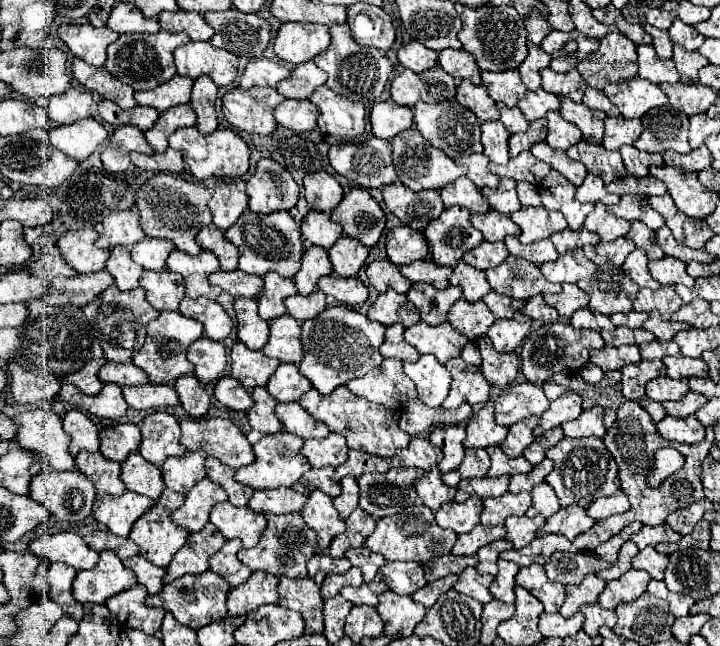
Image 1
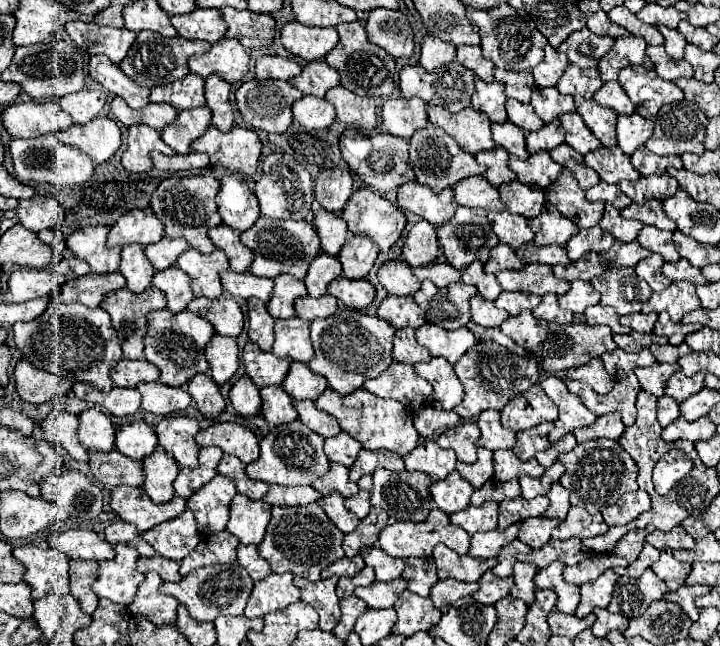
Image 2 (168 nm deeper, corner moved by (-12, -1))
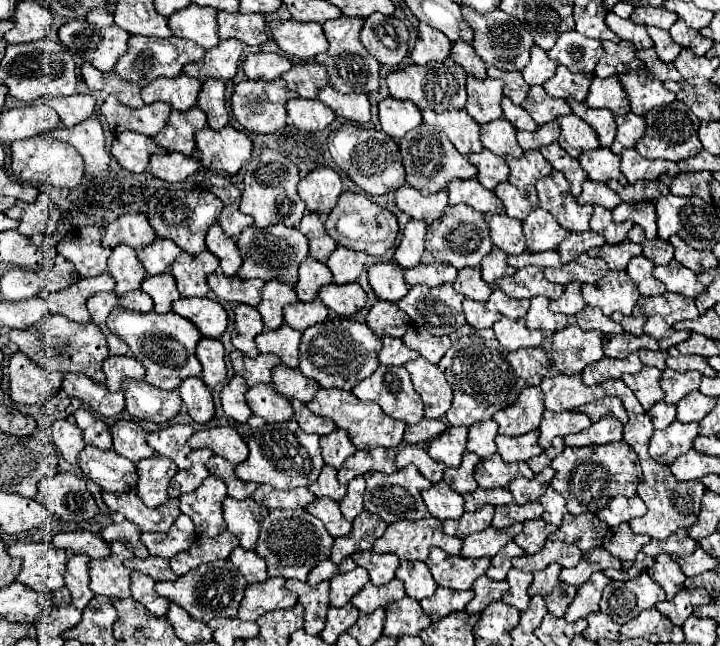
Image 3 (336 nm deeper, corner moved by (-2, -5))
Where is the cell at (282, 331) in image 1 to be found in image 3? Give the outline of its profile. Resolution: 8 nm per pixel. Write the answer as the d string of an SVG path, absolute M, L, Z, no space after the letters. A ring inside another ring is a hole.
M282 325L274 331L262 331L256 337L256 347L260 353L274 353L282 359L288 367L298 367L298 345L300 345L300 331L292 329L290 325Z

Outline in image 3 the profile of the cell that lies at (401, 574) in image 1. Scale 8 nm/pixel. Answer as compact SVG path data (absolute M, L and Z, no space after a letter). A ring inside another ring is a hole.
M400 561L400 567L396 569L396 577L404 583L406 595L414 597L416 601L430 597L438 587L428 567L422 561Z

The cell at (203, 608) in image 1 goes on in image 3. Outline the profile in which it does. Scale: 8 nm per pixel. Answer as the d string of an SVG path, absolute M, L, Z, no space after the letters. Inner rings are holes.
M226 559L226 561L214 561L214 563L200 565L198 569L190 569L186 575L178 577L178 581L174 583L166 583L166 581L156 583L156 593L180 605L182 609L186 609L190 617L202 623L208 623L210 619L216 619L216 617L236 617L246 585L248 583L242 577L242 573L234 567L234 563Z

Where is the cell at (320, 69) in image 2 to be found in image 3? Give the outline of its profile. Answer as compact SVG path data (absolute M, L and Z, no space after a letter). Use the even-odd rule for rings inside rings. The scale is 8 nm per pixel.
M316 61L300 63L300 65L294 65L288 73L284 73L282 79L300 97L304 97L304 99L316 99L318 91L328 85L328 75L326 75L324 69L326 67L320 65L320 63L316 63Z

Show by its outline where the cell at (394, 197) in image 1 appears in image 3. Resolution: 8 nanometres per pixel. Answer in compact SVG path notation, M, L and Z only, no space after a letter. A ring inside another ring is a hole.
M404 185L402 189L396 191L396 205L400 211L410 215L412 219L432 225L432 221L436 221L444 213L448 205L448 193L440 191L436 195L424 197L422 193L418 193L418 189Z

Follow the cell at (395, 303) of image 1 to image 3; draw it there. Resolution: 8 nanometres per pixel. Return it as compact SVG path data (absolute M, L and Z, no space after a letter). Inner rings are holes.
M376 301L366 315L366 323L380 337L402 337L402 333L410 327L410 317L396 303Z

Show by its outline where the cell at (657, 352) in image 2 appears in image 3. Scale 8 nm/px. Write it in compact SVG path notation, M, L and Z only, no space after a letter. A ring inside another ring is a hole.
M642 349L642 351L638 351L638 355L640 355L644 365L652 365L652 367L658 367L662 371L666 369L666 355L662 351L646 351L646 349Z

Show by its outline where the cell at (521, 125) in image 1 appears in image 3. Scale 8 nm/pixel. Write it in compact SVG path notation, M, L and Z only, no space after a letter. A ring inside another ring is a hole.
M508 97L502 99L502 111L504 111L504 119L508 119L518 131L534 131L534 129L538 129L534 119L520 105L514 105Z

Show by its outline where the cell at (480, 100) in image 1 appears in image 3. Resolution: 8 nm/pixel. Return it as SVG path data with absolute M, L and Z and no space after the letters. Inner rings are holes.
M468 77L466 81L466 91L468 91L468 101L466 101L466 111L480 123L490 123L502 117L500 109L500 99L502 99L502 79L474 79Z

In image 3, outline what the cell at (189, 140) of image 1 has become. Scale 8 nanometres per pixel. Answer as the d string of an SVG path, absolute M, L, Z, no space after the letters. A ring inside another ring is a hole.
M204 127L196 133L196 147L200 151L202 167L212 173L236 175L244 161L252 155L252 139L248 133L234 127L212 131Z

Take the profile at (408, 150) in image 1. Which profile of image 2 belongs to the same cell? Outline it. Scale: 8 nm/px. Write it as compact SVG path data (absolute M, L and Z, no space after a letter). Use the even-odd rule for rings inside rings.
M428 125L426 129L420 129L412 135L412 139L410 139L410 165L416 173L416 181L422 185L428 185L436 193L440 193L446 187L454 187L454 183L458 183L464 177L484 173L484 165L476 163L474 155L464 153L460 149L460 145L448 133L444 133L440 127L434 127L434 125Z

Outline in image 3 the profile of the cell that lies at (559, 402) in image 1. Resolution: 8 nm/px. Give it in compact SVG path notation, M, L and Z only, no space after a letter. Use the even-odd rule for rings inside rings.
M544 411L538 443L542 445L542 449L548 449L554 437L566 437L590 425L592 425L590 417L586 417L580 411Z

